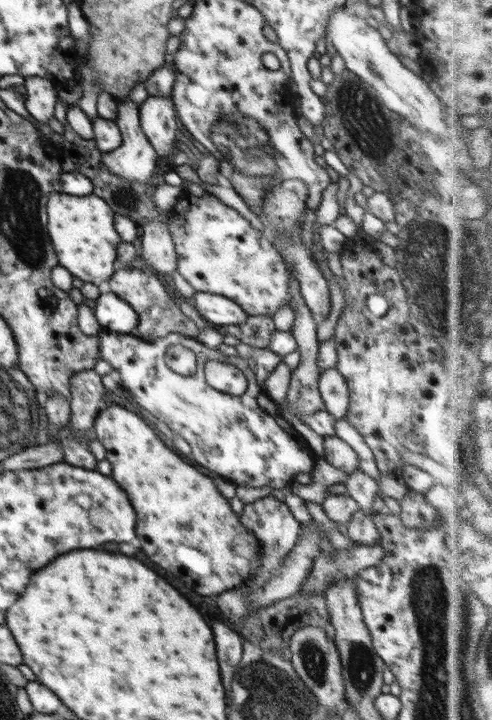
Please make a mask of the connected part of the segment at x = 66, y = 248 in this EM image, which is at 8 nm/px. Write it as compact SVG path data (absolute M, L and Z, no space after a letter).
M54 192L47 201L47 228L53 249L58 256L59 266L66 268L76 278L85 283L95 284L101 293L109 291L109 278L115 273L114 262L118 257L118 244L121 240L115 230L114 216L110 206L93 192L89 196L71 196L62 192Z

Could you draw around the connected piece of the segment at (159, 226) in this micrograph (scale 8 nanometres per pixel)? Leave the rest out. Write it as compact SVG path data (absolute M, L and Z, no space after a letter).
M152 220L152 222L142 223L142 261L138 259L139 266L150 265L155 272L162 274L172 274L177 270L178 256L175 252L175 244L172 234L168 230L169 220Z

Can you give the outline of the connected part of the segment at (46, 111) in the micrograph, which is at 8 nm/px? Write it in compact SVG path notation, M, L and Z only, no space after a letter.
M26 77L24 88L26 95L24 104L27 111L39 122L48 124L48 120L54 116L58 89L51 78Z

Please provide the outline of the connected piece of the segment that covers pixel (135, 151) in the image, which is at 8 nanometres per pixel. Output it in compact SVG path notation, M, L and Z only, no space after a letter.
M129 96L118 100L117 118L114 122L118 125L123 136L122 144L109 153L99 155L99 162L103 162L111 174L116 174L119 178L122 178L127 185L130 182L147 184L150 177L155 174L156 160L159 157L140 126L139 106L140 104L130 100Z

